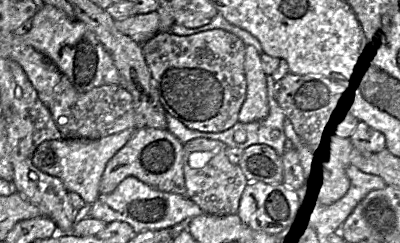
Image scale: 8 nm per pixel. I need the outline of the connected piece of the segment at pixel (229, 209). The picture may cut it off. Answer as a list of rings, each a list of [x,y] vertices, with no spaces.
[[[203,137],[183,143],[182,170],[185,196],[205,213],[236,213],[239,191],[246,179],[239,166],[227,159],[225,148],[226,145],[221,141]]]

